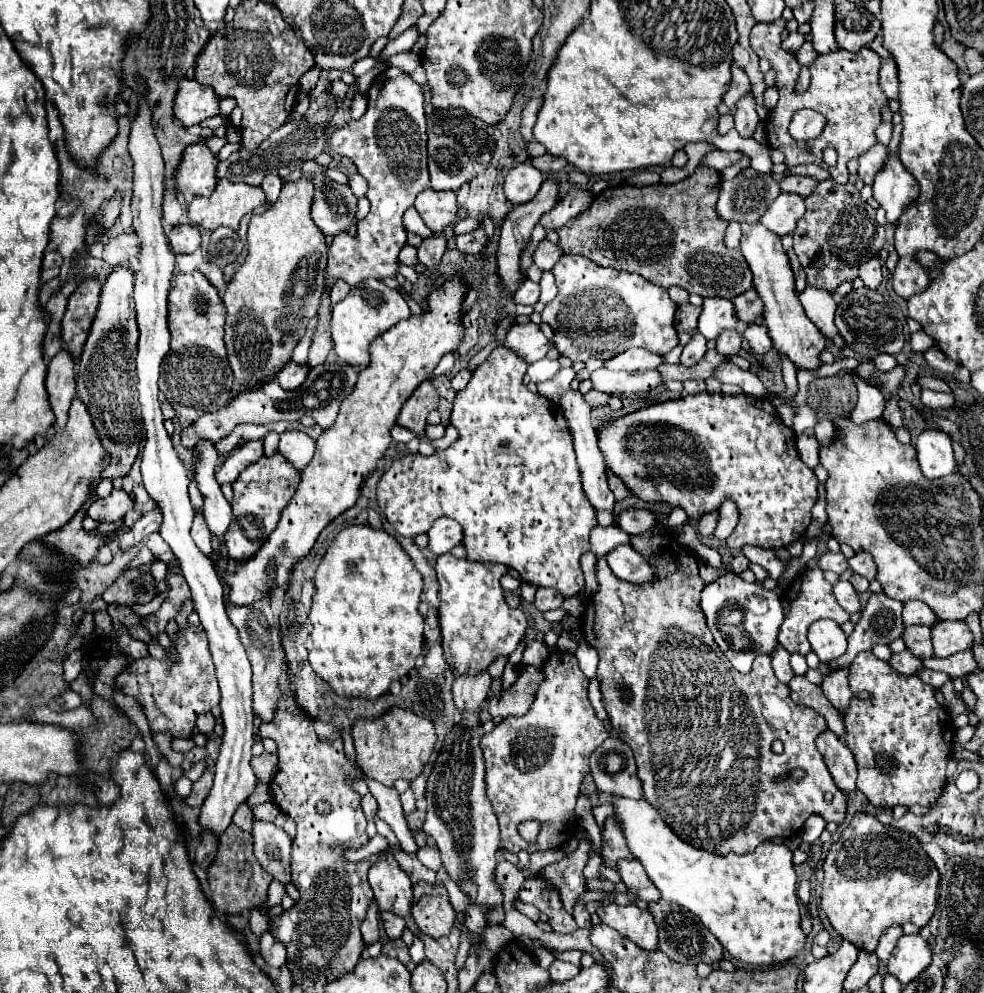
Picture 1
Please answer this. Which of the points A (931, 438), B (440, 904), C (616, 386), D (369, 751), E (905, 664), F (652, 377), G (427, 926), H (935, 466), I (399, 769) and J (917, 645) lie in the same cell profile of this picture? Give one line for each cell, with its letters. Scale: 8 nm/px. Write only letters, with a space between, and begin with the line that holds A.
A H
B G
C F
D I
E
J

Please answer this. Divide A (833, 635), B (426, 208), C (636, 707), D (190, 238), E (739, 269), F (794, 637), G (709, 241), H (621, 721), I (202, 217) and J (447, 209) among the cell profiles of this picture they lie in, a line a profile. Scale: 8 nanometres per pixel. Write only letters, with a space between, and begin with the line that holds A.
A
B J
C H
D
E G
F
I

